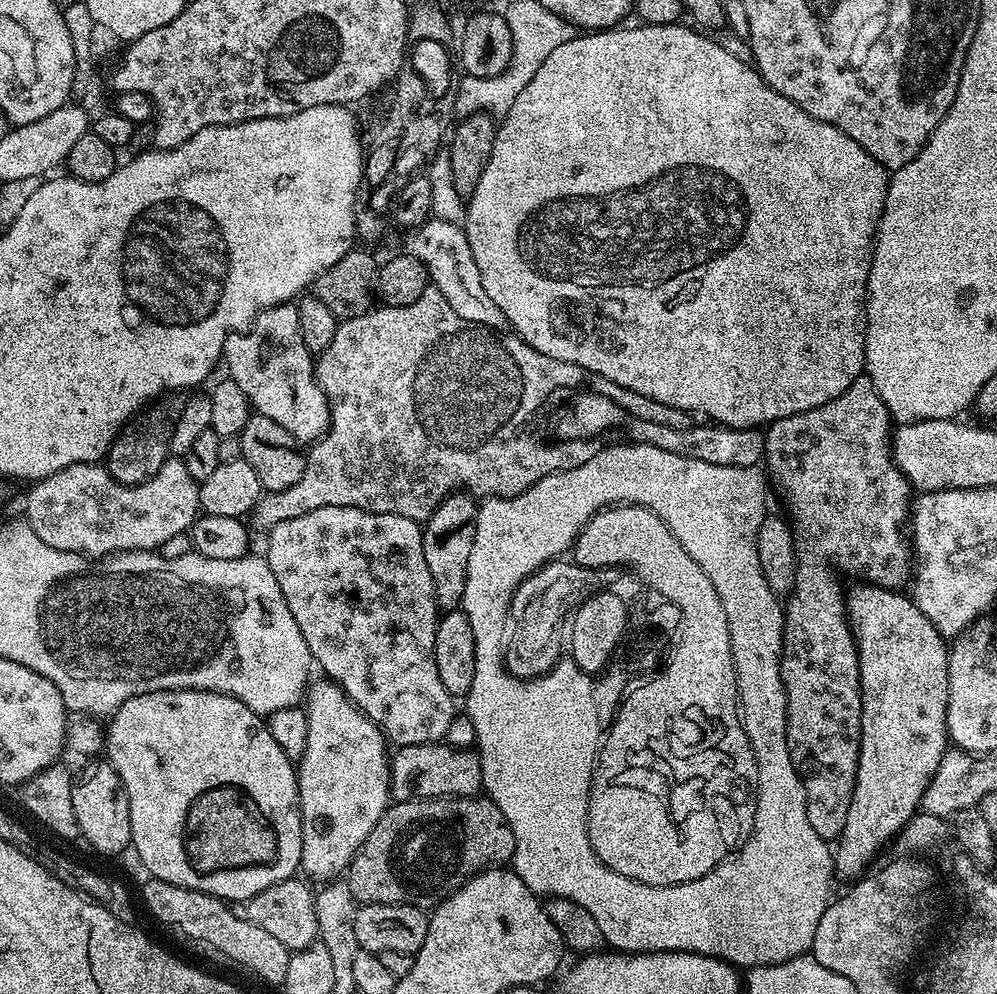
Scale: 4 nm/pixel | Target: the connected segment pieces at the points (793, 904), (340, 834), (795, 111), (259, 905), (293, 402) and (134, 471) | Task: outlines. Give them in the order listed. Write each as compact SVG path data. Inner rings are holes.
M627 442L628 444L616 444L613 448L601 447L594 454L594 458L590 458L590 462L586 462L583 466L578 466L578 470L566 470L565 472L559 472L558 474L550 474L546 478L542 478L534 486L530 486L522 494L517 496L494 496L485 499L483 503L476 509L476 529L474 530L474 547L470 549L470 562L466 566L466 590L464 591L464 599L462 601L462 611L470 618L470 630L474 630L474 682L470 682L470 690L466 699L463 701L463 711L470 718L470 722L474 722L474 734L476 735L476 742L474 745L475 751L480 757L480 765L482 766L482 778L484 779L483 791L486 793L488 799L493 800L498 806L498 810L502 810L502 814L506 818L506 822L510 826L510 830L514 830L514 854L510 861L511 867L518 874L518 878L522 878L522 882L526 882L526 886L531 892L536 893L541 898L556 897L558 899L570 899L572 902L578 903L580 906L584 906L586 910L590 910L591 917L598 922L598 929L601 931L603 939L611 945L615 951L618 952L693 952L694 954L702 954L703 956L713 956L719 960L724 960L728 964L735 966L740 970L751 970L753 968L761 968L767 964L781 964L787 960L792 960L796 956L803 956L811 953L812 943L814 942L814 930L818 930L818 922L822 919L822 914L830 903L830 897L832 892L832 880L834 881L834 852L830 847L829 841L818 838L818 833L815 832L814 826L810 826L810 818L806 818L806 794L804 793L804 784L800 781L800 775L796 773L796 767L794 762L790 758L790 750L786 746L786 690L782 686L782 678L780 677L780 651L784 645L784 610L779 600L777 593L770 590L770 586L766 582L766 574L762 574L762 562L758 562L758 550L756 549L756 539L758 538L758 526L762 526L764 517L766 515L766 509L764 509L764 480L766 484L766 476L759 467L755 468L735 468L734 466L714 466L710 462L702 462L698 458L686 458L682 454L674 454L670 450L662 450L658 446L653 444L641 444L639 442ZM626 504L635 504L638 508L649 508L654 514L658 514L658 518L662 518L664 525L674 534L674 538L678 538L678 542L682 542L682 546L686 550L686 554L690 554L690 558L694 558L694 562L698 562L698 566L702 566L702 574L706 574L706 578L710 578L710 582L714 582L714 590L718 590L718 598L722 602L722 610L726 610L726 622L728 623L728 629L730 630L730 646L732 647L732 660L736 663L736 695L738 697L738 711L740 713L740 719L744 725L744 732L748 736L748 741L752 747L752 753L756 759L756 813L754 814L754 822L752 823L752 832L748 836L748 839L740 845L738 854L733 855L731 858L724 860L717 868L711 868L705 876L698 878L694 882L682 882L681 884L661 884L659 886L649 884L643 880L631 880L626 878L622 874L618 874L614 870L610 870L610 866L606 866L598 857L594 854L594 850L590 846L590 838L588 837L588 796L592 793L592 773L596 770L596 761L598 759L598 753L602 747L602 728L600 732L600 720L602 720L602 714L595 709L593 703L594 696L589 695L589 689L594 685L594 680L591 675L583 672L578 665L571 658L561 658L561 660L552 667L550 672L544 673L542 676L533 676L531 680L522 680L518 676L513 676L506 667L506 660L502 653L505 651L506 643L504 644L504 638L511 637L512 623L510 617L510 609L512 607L512 593L519 584L531 574L531 572L537 572L543 564L551 564L553 560L563 557L564 551L569 547L570 549L575 545L578 534L586 526L586 522L590 522L590 518L595 516L597 512L609 507L609 506L623 506Z
M327 678L319 679L313 679L306 688L306 750L298 761L296 774L302 818L300 867L309 881L329 882L347 873L348 865L358 854L362 842L370 838L370 830L378 826L378 818L382 818L382 814L390 806L392 770L390 745L384 739L384 731L370 718L366 718L364 711L353 704L339 686Z
M640 22L640 23L637 23L637 25L638 25L638 26L637 26L637 28L624 28L624 27L625 27L625 26L617 26L617 27L615 27L615 28L605 28L605 29L603 29L603 30L592 30L592 31L589 31L589 32L588 32L588 33L587 33L587 34L578 34L578 35L576 35L576 37L575 37L575 38L574 38L574 39L573 39L573 40L572 40L572 41L570 41L570 42L565 42L565 43L563 43L563 44L562 44L562 46L558 46L558 48L557 48L557 49L556 49L556 50L554 50L554 54L550 54L550 58L546 58L546 62L542 62L542 66L538 66L538 74L534 74L534 78L530 78L530 82L526 82L526 86L525 86L525 87L524 87L524 89L523 89L523 90L522 90L522 94L518 94L518 98L514 98L514 106L510 106L510 110L509 110L509 111L508 111L508 113L507 113L507 114L505 114L505 116L504 116L504 117L502 117L502 119L501 119L501 120L500 120L500 121L499 121L499 124L498 124L498 127L497 127L497 129L496 129L496 137L495 137L495 138L494 138L494 150L490 150L490 162L486 162L486 170L482 170L482 178L478 178L478 186L474 186L474 194L473 194L473 195L472 195L472 196L470 196L470 197L467 197L467 200L466 200L466 207L467 207L467 212L466 212L466 214L465 214L465 218L464 218L464 221L463 221L463 223L462 223L462 227L463 227L463 229L464 229L464 232L465 232L465 236L466 236L466 238L467 238L467 239L468 239L468 240L469 240L469 244L470 244L470 251L471 251L471 253L472 253L472 255L473 255L473 258L474 258L474 262L476 262L476 263L477 263L477 264L478 264L478 271L479 271L479 273L480 273L480 275L481 275L481 280L482 280L482 287L483 287L483 289L485 289L485 290L486 290L486 291L487 291L487 296L489 296L489 297L491 297L491 301L493 301L493 302L494 302L494 303L495 303L495 305L497 305L497 306L498 306L498 307L499 307L499 309L501 309L501 310L502 310L502 313L503 313L503 314L505 314L505 318L506 318L506 320L507 320L507 327L508 327L508 328L509 328L509 329L511 329L511 331L512 331L512 332L513 332L513 333L515 333L515 335L517 335L517 336L519 336L519 337L520 337L520 339L522 339L522 340L524 340L524 341L526 341L526 343L527 343L527 344L528 344L528 345L529 345L529 346L530 346L530 347L531 347L531 348L533 348L533 349L534 349L534 350L535 350L535 351L536 351L536 352L541 352L541 353L542 353L542 354L546 354L546 355L547 355L547 356L549 356L549 357L550 357L550 358L558 358L558 362L574 362L574 366L582 366L582 367L583 367L583 368L585 368L585 369L586 369L586 370L590 370L590 371L591 371L591 372L593 372L593 373L594 373L594 374L598 374L598 375L599 375L599 376L601 376L601 377L602 377L602 378L606 378L606 379L607 379L607 380L609 380L609 381L610 381L610 382L614 382L614 383L615 383L615 384L617 384L617 385L618 385L618 386L622 386L622 387L623 387L623 388L625 388L625 389L626 389L626 390L634 390L634 394L642 394L642 398L654 398L654 402L662 402L662 406L674 406L674 407L675 407L675 408L677 408L677 409L678 409L678 410L682 410L682 411L683 411L683 412L686 412L686 413L689 413L689 414L697 414L697 413L696 413L696 412L701 412L701 414L702 414L702 415L704 415L704 416L701 416L701 417L704 417L704 418L707 418L707 419L708 419L708 420L709 420L709 421L712 421L712 422L715 422L715 423L716 423L716 424L717 424L717 425L720 425L720 426L723 426L723 427L725 427L725 428L755 428L755 427L757 427L757 426L767 426L767 425L770 425L770 424L773 424L773 423L774 423L774 421L775 421L775 420L781 420L781 419L782 419L782 418L790 418L790 417L791 417L791 416L793 416L793 415L794 415L794 414L802 414L802 413L803 413L803 412L805 412L805 411L806 411L806 410L814 410L814 409L815 409L815 408L817 408L817 407L818 407L818 406L822 406L822 405L823 405L823 404L825 404L825 403L826 403L826 402L830 402L830 401L831 401L831 400L833 400L833 399L834 399L834 398L838 398L838 397L839 397L839 396L840 396L840 395L841 395L841 394L842 394L842 393L843 393L843 392L844 392L844 391L845 391L845 390L847 390L847 388L849 388L849 387L850 387L850 385L851 385L851 384L853 384L853 382L855 382L855 381L856 381L856 379L857 379L857 378L858 378L858 377L860 377L860 375L862 375L862 373L863 373L863 372L864 372L864 329L865 329L865 327L866 327L866 301L867 301L867 299L868 299L868 275L869 275L869 274L870 274L870 266L871 266L871 265L872 265L872 245L873 245L873 244L875 244L875 243L876 243L876 227L877 227L877 226L878 226L878 222L879 222L879 221L880 221L880 219L881 219L881 218L882 218L882 210L883 210L883 209L884 209L884 203L885 203L885 202L886 202L886 194L887 194L887 193L888 193L888 182L889 182L889 179L890 179L890 172L889 172L889 169L886 169L886 168L883 168L883 167L882 167L882 166L881 166L881 164L879 164L879 162L878 162L878 161L877 161L877 160L875 160L875 159L874 159L874 158L870 158L870 154L866 154L866 150L862 150L862 146L858 146L858 142L854 142L854 138L850 138L850 137L849 137L849 136L847 136L847 135L846 135L846 134L842 134L842 130L838 130L838 129L837 129L837 128L835 128L835 127L834 127L834 126L830 126L830 125L829 125L829 124L827 124L827 123L826 123L826 122L822 122L822 121L821 121L821 120L819 120L819 119L818 119L818 118L814 118L814 117L813 117L813 116L811 116L811 115L810 115L810 114L806 114L806 110L802 110L802 109L801 109L801 108L800 108L800 107L798 107L798 105L797 105L797 104L795 104L795 103L794 103L794 102L790 102L790 98L786 98L786 97L785 97L785 96L783 96L783 95L782 95L782 94L778 94L778 90L774 90L774 89L773 89L773 88L772 88L772 87L771 87L771 86L770 86L770 85L768 85L768 84L767 84L767 83L766 83L766 81L765 81L765 80L764 80L764 79L763 79L763 78L762 78L762 77L761 77L761 76L760 76L760 73L759 73L759 72L757 72L757 71L756 71L756 69L755 69L755 67L753 67L753 65L752 65L752 64L751 64L751 63L748 63L748 62L745 62L745 61L743 61L743 60L740 60L740 59L739 59L739 58L737 58L737 56L735 56L735 55L734 55L734 54L730 54L730 50L724 50L724 49L723 49L723 48L722 48L722 46L720 46L720 45L719 45L719 42L718 42L718 40L717 40L717 39L716 39L716 38L713 38L713 37L712 37L712 36L711 36L711 35L708 35L708 34L705 34L705 33L704 33L704 32L703 32L703 31L700 31L700 30L697 30L697 29L696 29L696 28L695 28L695 27L692 27L692 26L687 26L687 27L688 27L688 28L683 28L683 26L682 26L682 25L683 25L683 23L680 23L680 22L677 22L677 23L674 23L674 24L646 24L646 23L643 23L643 22Z
M293 878L283 880L274 886L266 886L258 894L245 900L235 901L231 905L234 914L246 922L254 922L254 926L266 930L286 946L289 953L296 953L309 947L318 940L319 926L318 915L315 914L314 888L307 879ZM312 887L312 888L311 888Z
M295 303L268 308L256 315L247 328L228 335L222 360L228 363L227 375L242 386L242 394L246 394L253 409L261 416L274 418L296 440L315 442L328 431L328 399L316 380L314 353L302 342Z
M165 394L147 405L131 422L124 425L114 443L108 447L106 467L108 473L120 484L141 484L170 459L172 452L172 431L184 409L185 397L180 394Z

